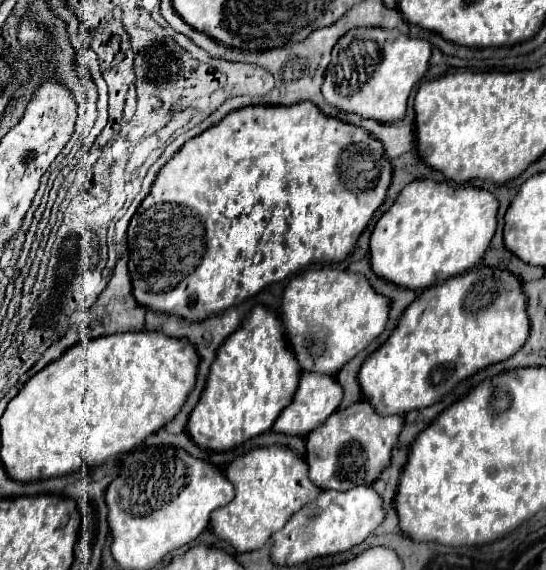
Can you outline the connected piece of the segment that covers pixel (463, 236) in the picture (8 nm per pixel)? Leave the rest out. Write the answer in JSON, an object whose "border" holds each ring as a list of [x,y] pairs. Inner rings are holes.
{"border":[[[415,180],[401,190],[395,204],[379,218],[369,242],[371,268],[377,276],[409,290],[423,290],[435,286],[437,282],[445,282],[457,274],[463,274],[475,268],[489,248],[497,228],[497,210],[499,202],[489,190],[473,186],[451,188],[433,180]]]}

